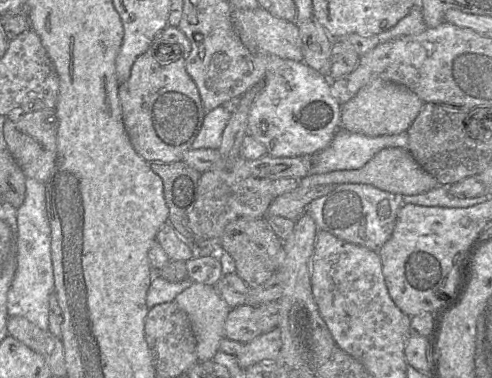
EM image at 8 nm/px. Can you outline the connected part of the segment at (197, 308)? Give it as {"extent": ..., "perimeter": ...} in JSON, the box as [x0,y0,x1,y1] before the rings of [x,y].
{"extent":[174,283,230,362],"perimeter":[[[193,283],[175,297],[174,302],[183,310],[190,321],[192,331],[196,338],[196,354],[198,362],[212,360],[219,351],[219,343],[224,337],[224,325],[230,312],[230,307],[219,295],[214,286]]]}

